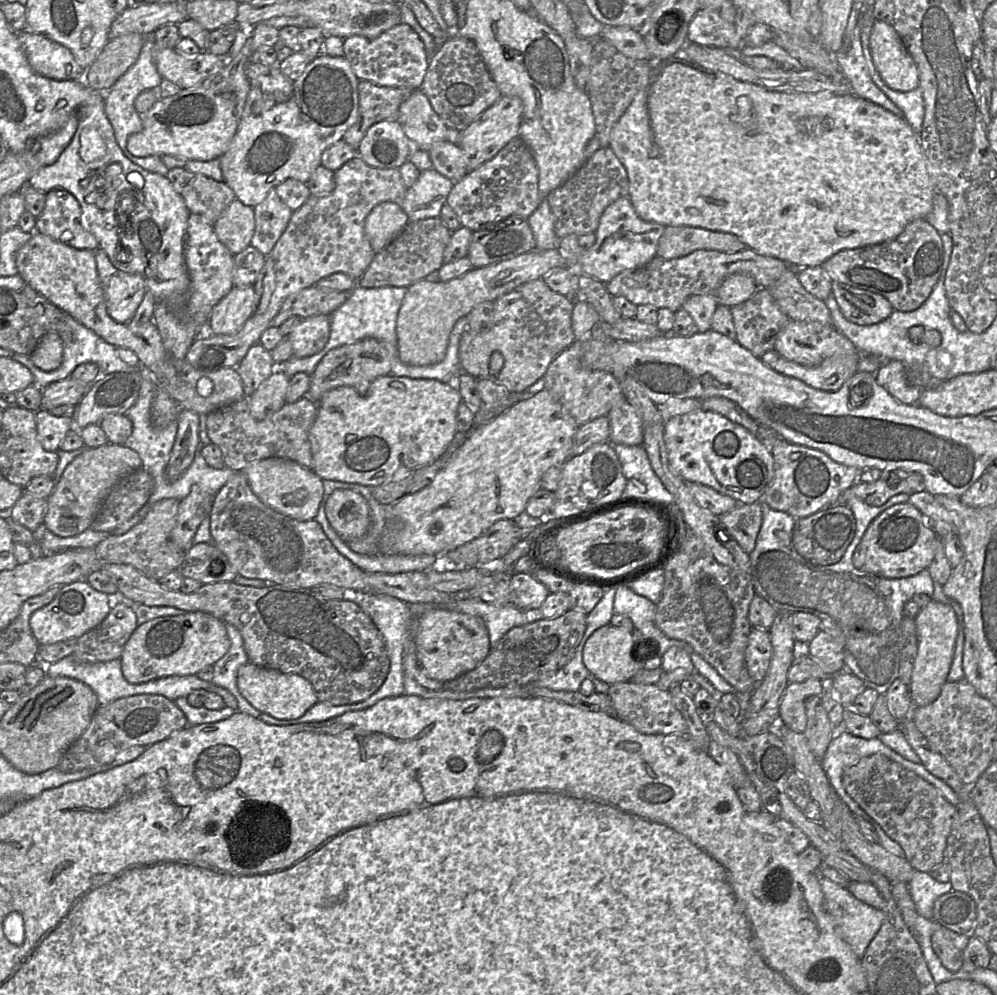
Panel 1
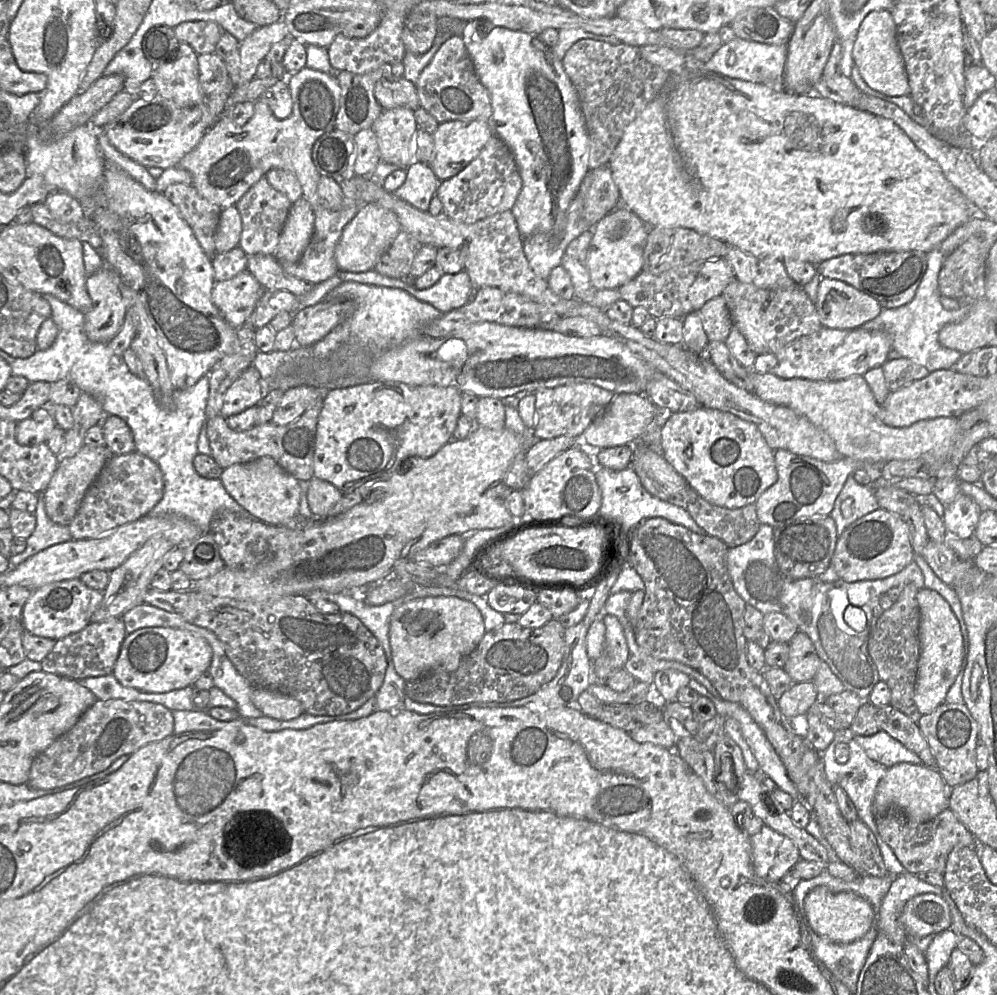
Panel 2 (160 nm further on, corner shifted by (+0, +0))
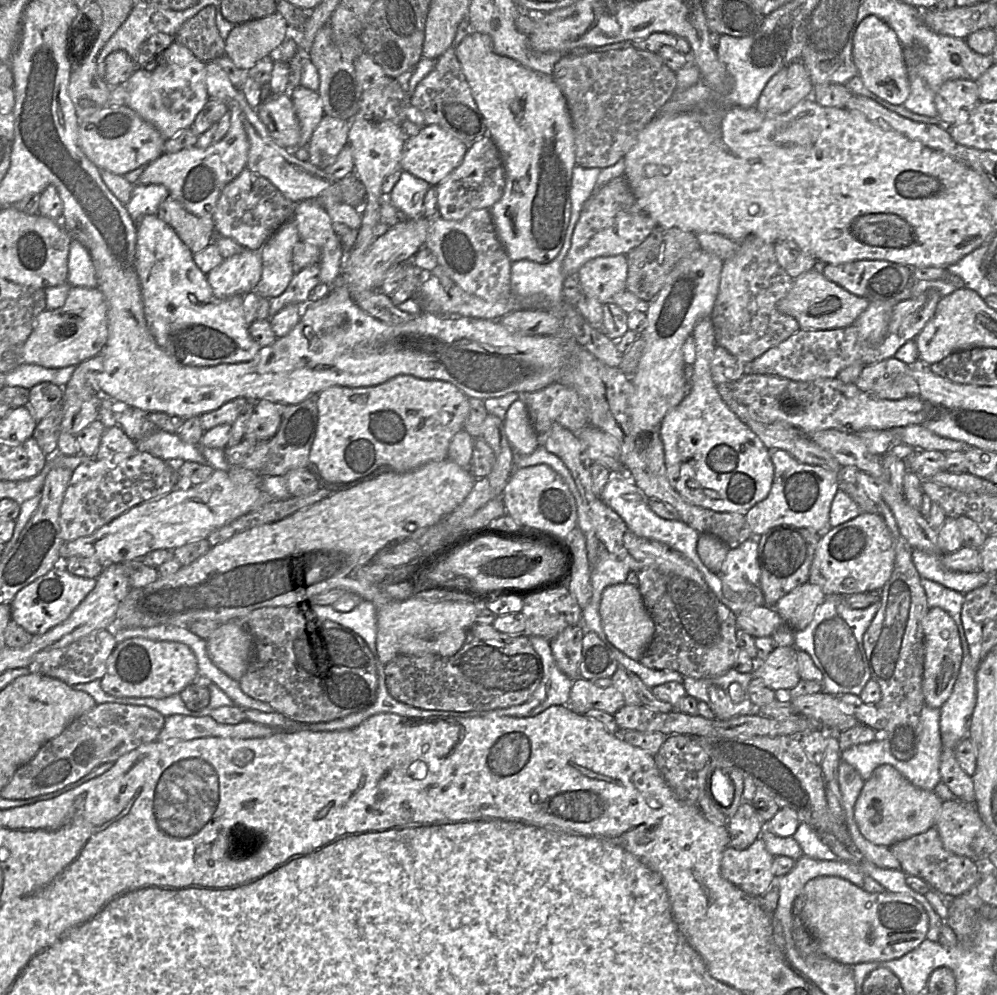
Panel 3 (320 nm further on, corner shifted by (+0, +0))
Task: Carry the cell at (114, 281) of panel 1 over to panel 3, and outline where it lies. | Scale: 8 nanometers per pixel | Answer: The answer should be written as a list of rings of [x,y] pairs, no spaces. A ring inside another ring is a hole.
[[[71,286],[62,307],[45,309],[38,315],[19,362],[45,368],[78,366],[98,355],[107,339],[107,303],[102,292],[98,288]]]

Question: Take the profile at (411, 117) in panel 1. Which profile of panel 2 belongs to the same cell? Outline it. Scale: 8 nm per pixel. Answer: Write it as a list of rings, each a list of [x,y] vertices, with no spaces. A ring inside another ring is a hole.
[[[381,78],[374,87],[374,95],[383,110],[405,107],[415,111],[420,107],[416,85],[405,78]]]

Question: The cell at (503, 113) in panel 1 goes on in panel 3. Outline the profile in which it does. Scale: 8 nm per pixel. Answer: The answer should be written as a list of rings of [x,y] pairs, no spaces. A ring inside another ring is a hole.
[[[426,125],[418,135],[406,138],[400,169],[426,181],[430,186],[436,186],[462,163],[468,147],[441,127]]]

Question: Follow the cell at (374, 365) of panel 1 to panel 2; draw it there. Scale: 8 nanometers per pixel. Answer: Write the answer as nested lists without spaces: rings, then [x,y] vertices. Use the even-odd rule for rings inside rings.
[[[301,385],[284,391],[270,422],[286,425],[296,420],[316,401],[322,401],[325,391],[311,385]]]

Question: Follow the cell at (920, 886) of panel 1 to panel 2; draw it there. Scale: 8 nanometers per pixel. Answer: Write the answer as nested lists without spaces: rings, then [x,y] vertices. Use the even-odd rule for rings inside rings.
[[[906,871],[897,875],[884,896],[876,914],[875,927],[896,944],[904,945],[906,932],[901,924],[905,904],[913,897],[924,894],[941,896],[944,888],[929,885],[917,875]]]

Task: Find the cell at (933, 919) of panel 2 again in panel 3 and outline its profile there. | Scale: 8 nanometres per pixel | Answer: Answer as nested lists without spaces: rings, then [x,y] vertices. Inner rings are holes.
[[[819,876],[809,880],[802,888],[796,899],[793,903],[792,908],[793,920],[795,920],[795,916],[799,919],[802,926],[807,930],[810,936],[815,941],[818,949],[822,952],[826,957],[841,962],[847,965],[855,965],[862,962],[884,962],[899,958],[911,950],[915,949],[919,946],[923,940],[926,938],[926,934],[929,927],[929,918],[925,909],[922,907],[920,903],[918,903],[912,897],[900,894],[885,891],[882,893],[869,893],[863,890],[861,887],[858,887],[854,884],[851,884],[845,879],[835,877],[835,876]]]

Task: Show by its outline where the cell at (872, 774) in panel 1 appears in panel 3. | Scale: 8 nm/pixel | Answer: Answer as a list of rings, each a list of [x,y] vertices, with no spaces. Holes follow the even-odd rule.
[[[935,826],[889,847],[906,875],[924,880],[930,888],[946,896],[957,897],[972,890],[978,880],[980,864],[946,850]]]

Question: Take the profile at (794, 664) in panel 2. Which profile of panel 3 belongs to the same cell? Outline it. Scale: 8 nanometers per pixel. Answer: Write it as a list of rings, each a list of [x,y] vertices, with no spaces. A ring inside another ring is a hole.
[[[776,647],[762,662],[757,663],[751,672],[777,693],[787,693],[801,680],[798,674],[797,649],[795,647]]]

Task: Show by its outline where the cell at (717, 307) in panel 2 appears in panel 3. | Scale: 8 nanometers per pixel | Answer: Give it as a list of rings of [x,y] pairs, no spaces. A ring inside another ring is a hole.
[[[711,317],[700,320],[693,333],[696,361],[692,366],[687,393],[679,405],[671,409],[659,427],[663,442],[666,476],[670,485],[690,504],[716,512],[744,514],[764,500],[772,487],[774,466],[770,450],[759,437],[732,412],[723,401],[711,375],[711,361],[717,348]]]

